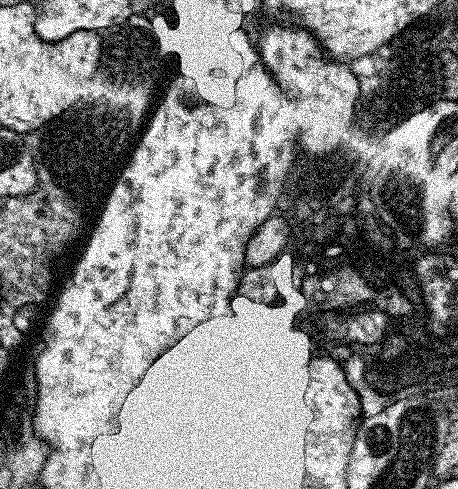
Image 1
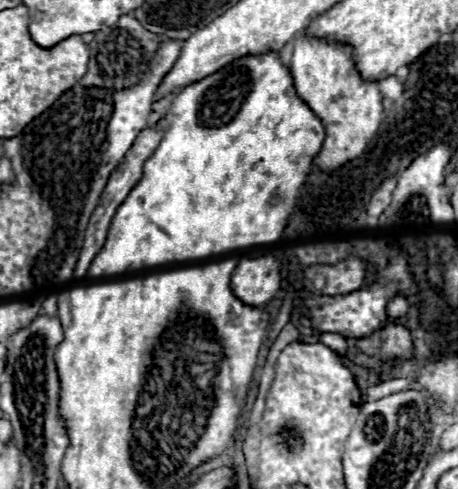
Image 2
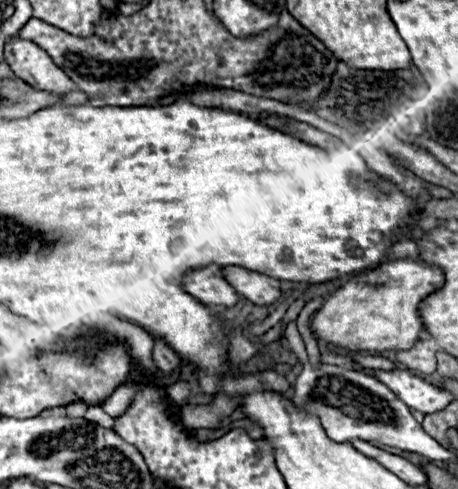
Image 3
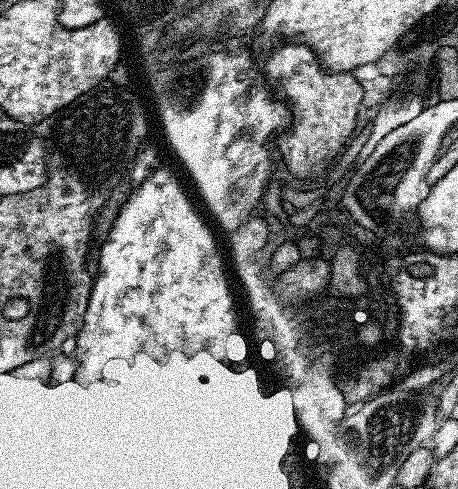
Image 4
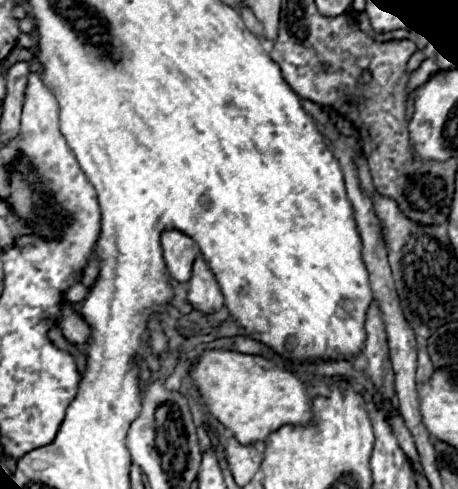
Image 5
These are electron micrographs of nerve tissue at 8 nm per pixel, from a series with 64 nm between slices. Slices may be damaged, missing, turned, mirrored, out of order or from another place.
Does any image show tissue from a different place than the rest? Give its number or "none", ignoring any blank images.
none

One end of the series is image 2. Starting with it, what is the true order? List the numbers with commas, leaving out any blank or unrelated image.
2, 1, 4, 3, 5

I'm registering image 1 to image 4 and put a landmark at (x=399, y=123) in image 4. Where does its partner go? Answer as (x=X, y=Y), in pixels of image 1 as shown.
(x=399, y=120)

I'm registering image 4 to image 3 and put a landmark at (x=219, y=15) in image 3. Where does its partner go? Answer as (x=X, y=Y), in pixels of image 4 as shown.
(x=23, y=192)

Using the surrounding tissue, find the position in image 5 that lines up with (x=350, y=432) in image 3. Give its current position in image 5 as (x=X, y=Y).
(x=140, y=450)

